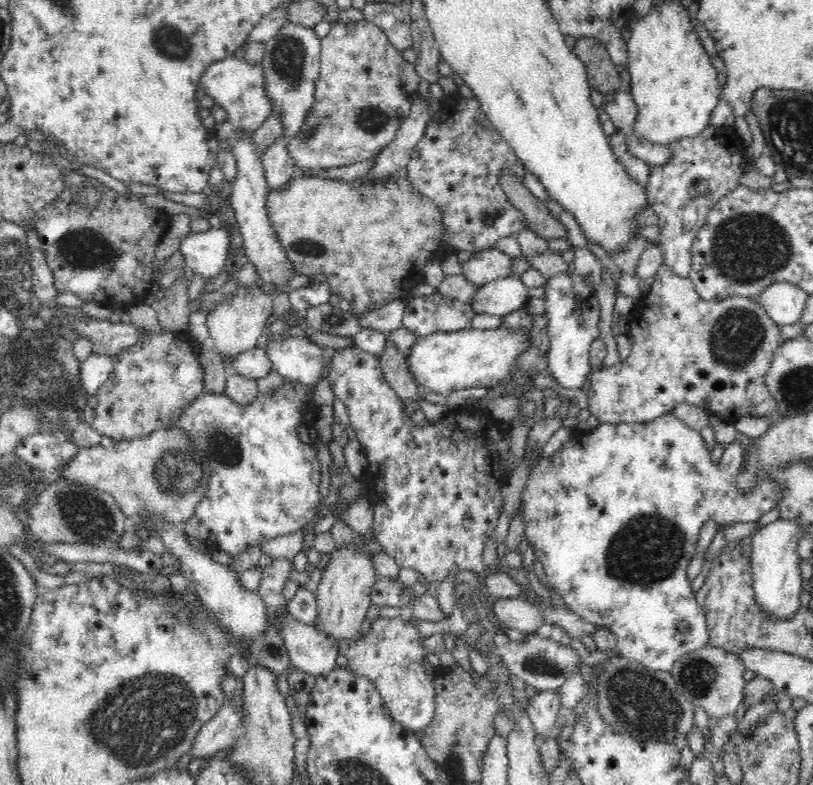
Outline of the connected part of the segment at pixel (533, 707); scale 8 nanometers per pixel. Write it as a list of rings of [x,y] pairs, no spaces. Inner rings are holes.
[[[540,691],[531,699],[526,711],[533,722],[536,738],[542,741],[556,733],[556,718],[561,699],[557,691]]]

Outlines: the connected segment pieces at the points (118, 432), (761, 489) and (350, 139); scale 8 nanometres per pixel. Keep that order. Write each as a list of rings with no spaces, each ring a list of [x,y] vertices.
[[[145,302],[144,304],[130,305],[128,306],[130,311],[131,323],[141,332],[141,337],[139,341],[130,347],[129,350],[124,350],[121,354],[118,354],[113,359],[113,370],[110,374],[110,378],[104,382],[102,388],[94,394],[94,396],[87,396],[87,405],[83,410],[83,416],[98,431],[101,435],[110,436],[114,438],[117,442],[135,439],[138,437],[143,437],[144,435],[150,434],[153,430],[158,430],[160,427],[170,427],[172,422],[176,422],[176,418],[184,412],[184,408],[188,408],[200,394],[204,394],[204,371],[202,371],[202,365],[200,365],[200,360],[198,360],[197,354],[197,343],[196,340],[191,335],[191,332],[177,332],[173,328],[164,329],[158,323],[157,311],[158,308],[155,304],[151,302]]]
[[[672,412],[663,414],[652,422],[631,423],[600,423],[589,432],[576,431],[570,441],[552,456],[541,457],[530,470],[529,476],[521,487],[521,504],[519,514],[524,523],[524,532],[528,543],[534,548],[535,559],[544,566],[549,585],[556,590],[562,600],[584,622],[592,624],[595,628],[610,630],[617,638],[617,648],[624,658],[638,661],[640,664],[655,671],[670,673],[674,663],[684,656],[709,644],[706,616],[700,609],[695,594],[691,590],[691,581],[687,571],[690,562],[695,558],[700,536],[700,528],[713,520],[718,525],[727,522],[747,523],[758,521],[759,518],[776,508],[780,500],[782,487],[778,483],[760,482],[752,492],[741,492],[735,487],[733,478],[739,471],[744,458],[744,446],[738,439],[726,446],[725,459],[715,463],[710,455],[710,450],[700,433],[675,417]]]
[[[363,18],[350,23],[336,22],[330,32],[321,38],[320,65],[310,116],[306,118],[300,134],[288,141],[288,153],[292,160],[302,170],[326,170],[374,159],[395,140],[402,122],[410,116],[413,103],[419,96],[418,87],[422,78],[415,64],[404,59],[382,29]]]

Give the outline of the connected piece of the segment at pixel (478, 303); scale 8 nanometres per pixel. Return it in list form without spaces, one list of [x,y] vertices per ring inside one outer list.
[[[520,277],[494,278],[478,288],[471,305],[475,313],[505,317],[510,312],[522,309],[529,297],[529,288]]]

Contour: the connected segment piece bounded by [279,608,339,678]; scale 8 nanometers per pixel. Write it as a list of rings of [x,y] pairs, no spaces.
[[[287,608],[284,613],[279,634],[285,642],[291,664],[314,678],[326,676],[337,666],[338,641],[315,626],[292,619]]]

